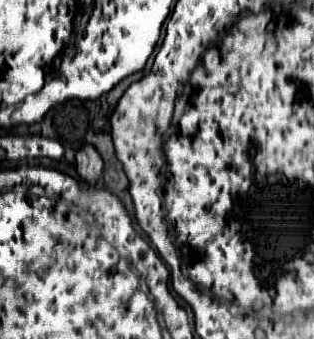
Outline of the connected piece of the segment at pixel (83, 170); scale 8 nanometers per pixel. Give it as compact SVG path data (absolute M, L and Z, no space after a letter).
M84 144L78 152L76 152L76 172L86 178L88 182L98 182L102 176L102 158L96 152L94 146Z

